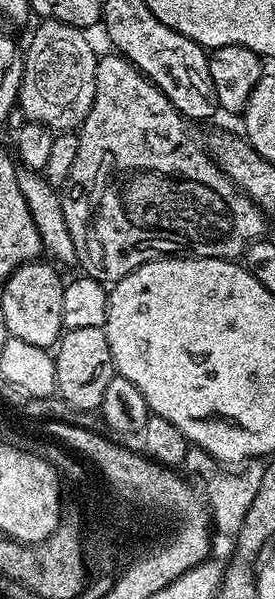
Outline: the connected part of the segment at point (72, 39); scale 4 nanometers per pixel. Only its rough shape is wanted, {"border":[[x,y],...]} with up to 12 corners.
{"border":[[39,22],[17,106],[55,133],[92,109],[99,56],[85,30]]}

